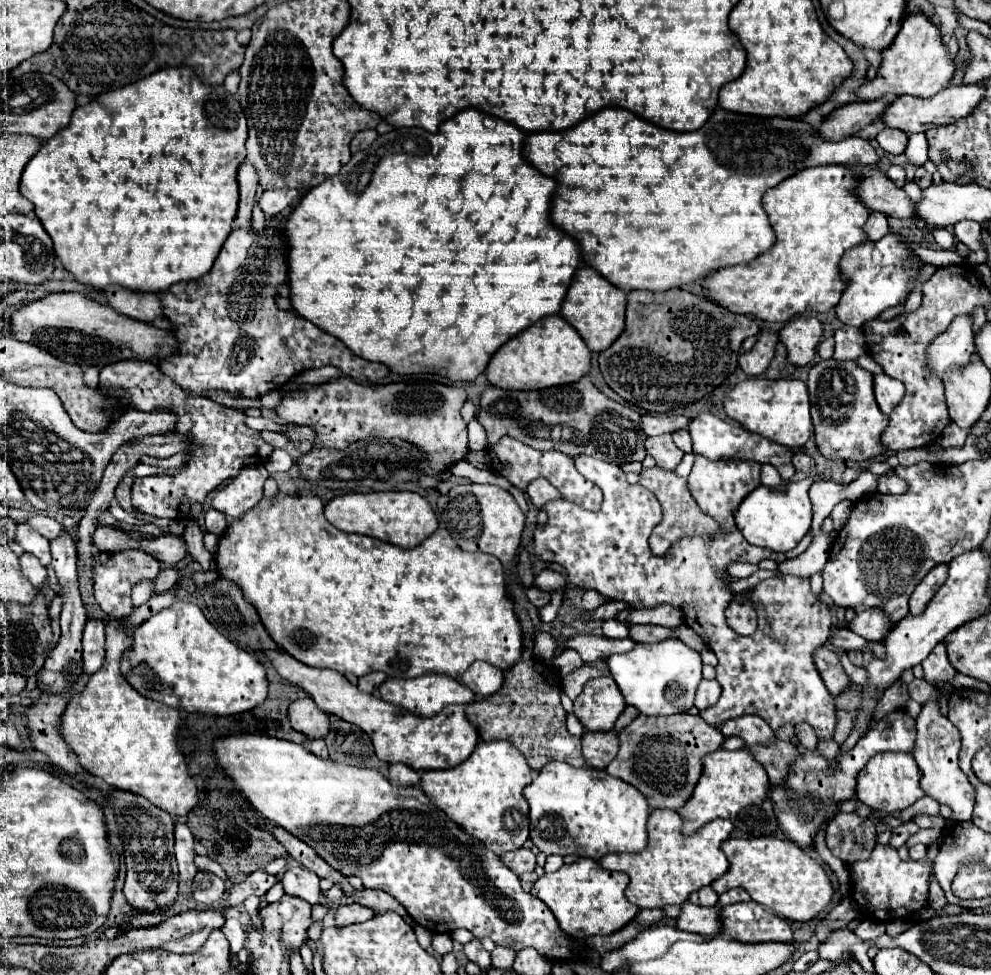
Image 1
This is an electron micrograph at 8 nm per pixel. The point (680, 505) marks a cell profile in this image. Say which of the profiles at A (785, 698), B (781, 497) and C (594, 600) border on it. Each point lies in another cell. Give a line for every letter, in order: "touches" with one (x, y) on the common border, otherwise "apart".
A: touches (685, 534)
B: apart
C: apart

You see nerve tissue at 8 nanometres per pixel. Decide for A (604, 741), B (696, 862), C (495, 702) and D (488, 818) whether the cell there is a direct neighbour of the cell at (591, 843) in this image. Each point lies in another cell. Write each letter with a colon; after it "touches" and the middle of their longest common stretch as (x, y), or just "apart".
A: touches (594, 768)
B: touches (633, 852)
C: touches (561, 761)
D: touches (528, 806)

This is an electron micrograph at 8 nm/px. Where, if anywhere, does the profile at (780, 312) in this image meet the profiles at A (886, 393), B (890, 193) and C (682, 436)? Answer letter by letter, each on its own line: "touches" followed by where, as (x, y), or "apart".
A: apart
B: touches (859, 196)
C: apart

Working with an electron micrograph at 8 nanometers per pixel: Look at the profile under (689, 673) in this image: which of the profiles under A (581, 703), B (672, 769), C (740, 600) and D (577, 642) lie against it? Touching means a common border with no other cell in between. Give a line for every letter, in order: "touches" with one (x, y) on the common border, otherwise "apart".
A: touches (619, 689)
B: touches (662, 715)
C: apart
D: touches (620, 653)

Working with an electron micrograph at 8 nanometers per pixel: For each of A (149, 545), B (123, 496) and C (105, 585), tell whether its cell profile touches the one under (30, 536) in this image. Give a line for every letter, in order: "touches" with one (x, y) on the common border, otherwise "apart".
A: apart
B: apart
C: apart

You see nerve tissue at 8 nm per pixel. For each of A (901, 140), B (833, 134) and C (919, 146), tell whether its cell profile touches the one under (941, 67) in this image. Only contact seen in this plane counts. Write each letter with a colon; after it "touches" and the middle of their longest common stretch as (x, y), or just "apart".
A: apart
B: touches (872, 100)
C: apart

